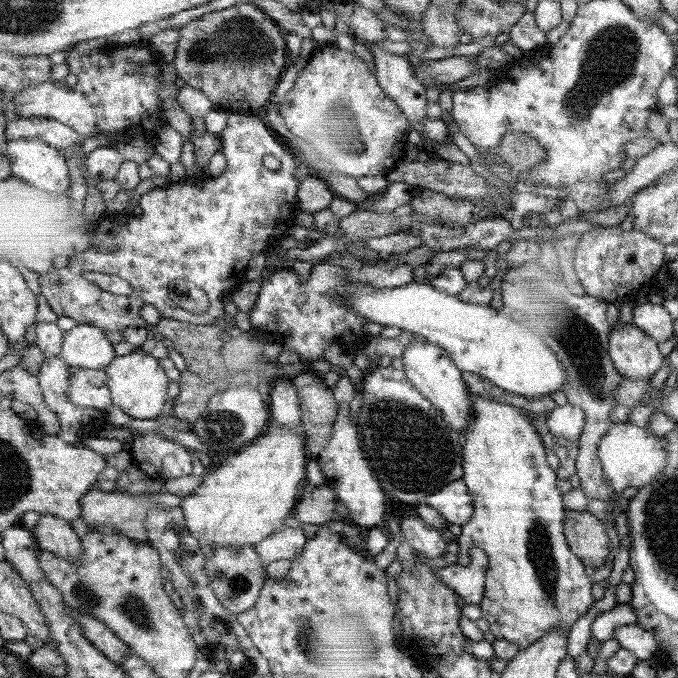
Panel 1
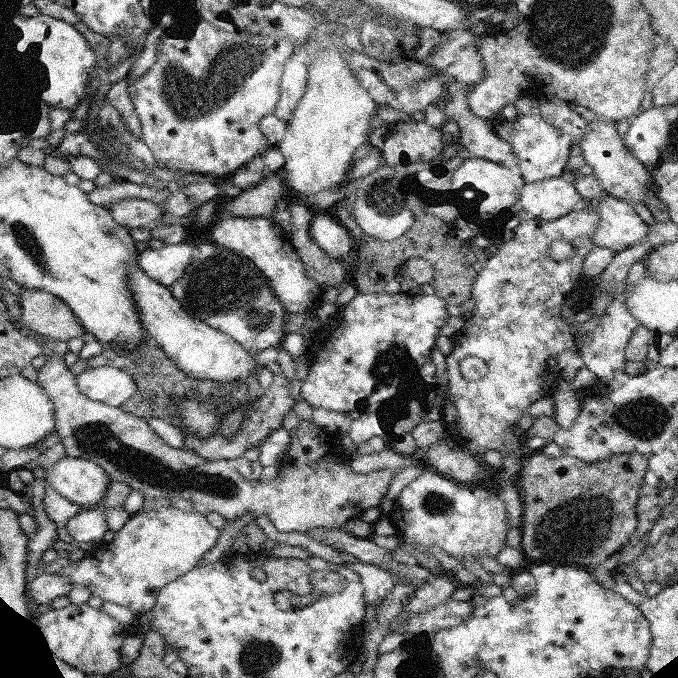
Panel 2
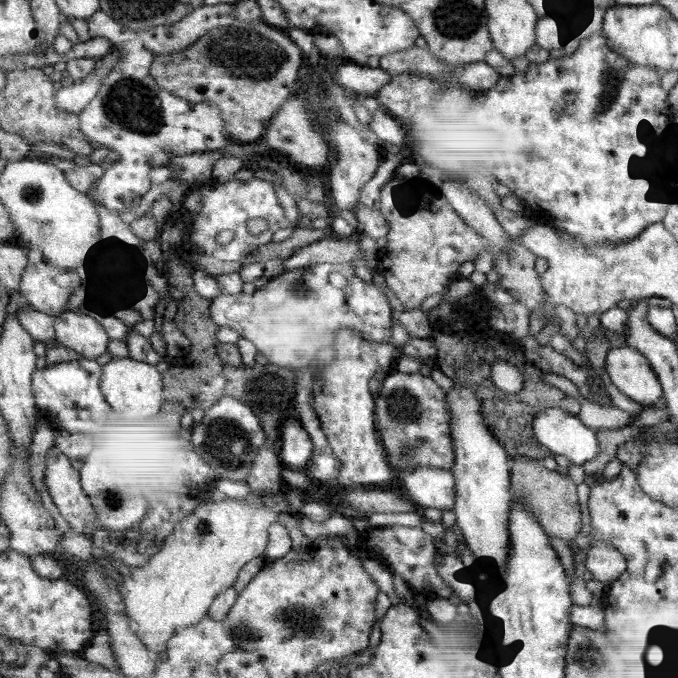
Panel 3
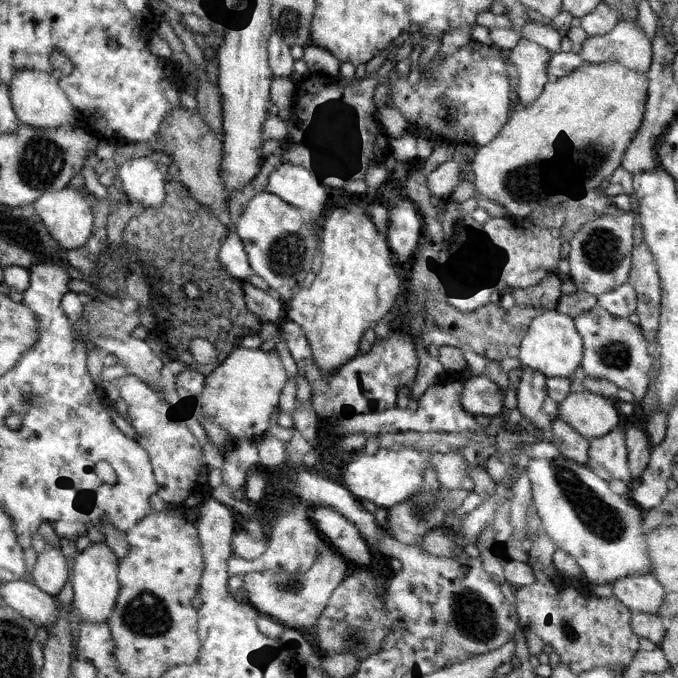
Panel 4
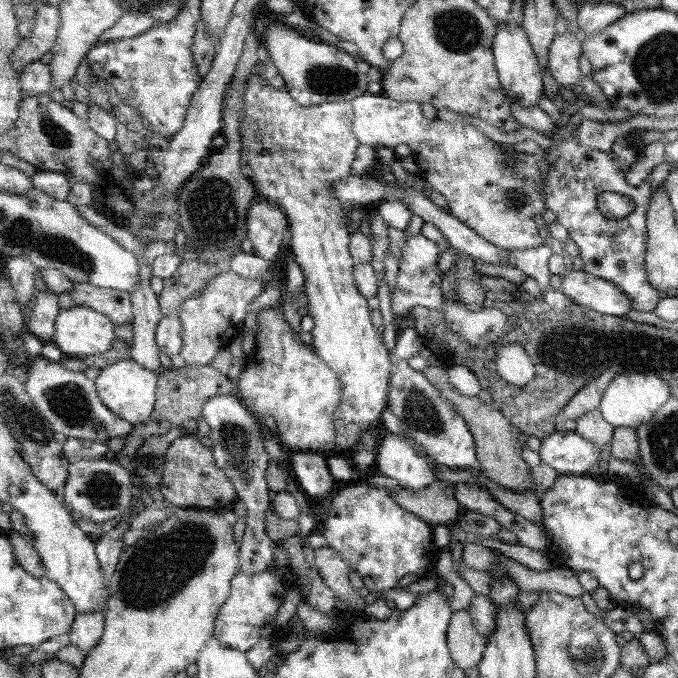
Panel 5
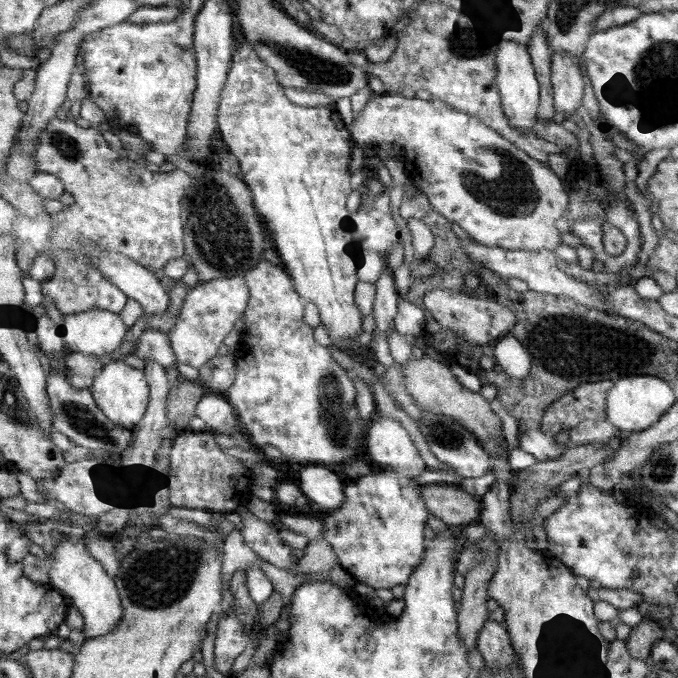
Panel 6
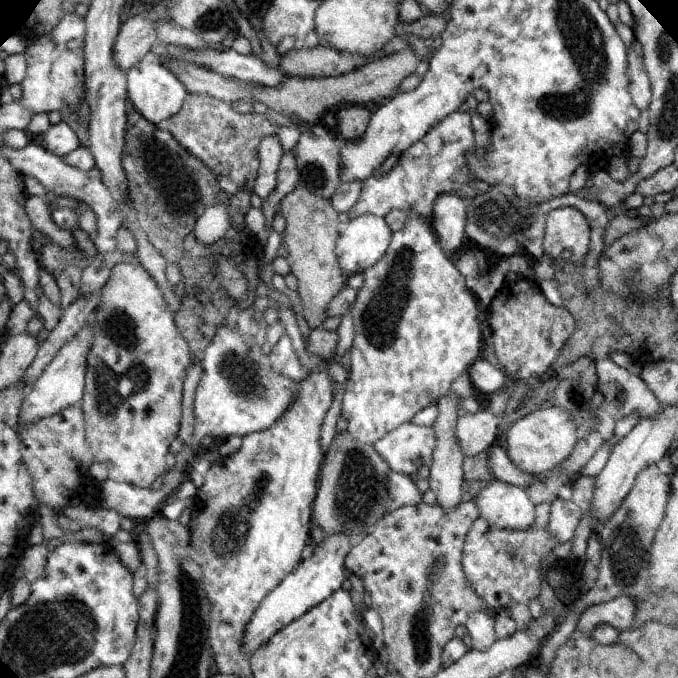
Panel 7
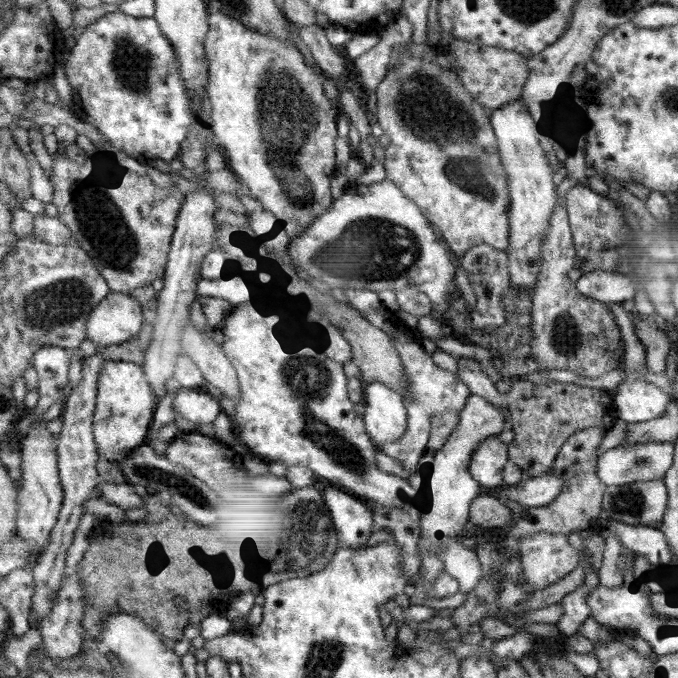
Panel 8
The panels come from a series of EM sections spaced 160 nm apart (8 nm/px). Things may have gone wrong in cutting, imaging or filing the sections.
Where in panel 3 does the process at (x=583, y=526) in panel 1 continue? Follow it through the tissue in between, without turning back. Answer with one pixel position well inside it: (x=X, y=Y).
(x=552, y=497)

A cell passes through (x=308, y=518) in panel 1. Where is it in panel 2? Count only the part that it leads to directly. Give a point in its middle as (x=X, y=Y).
(x=258, y=202)

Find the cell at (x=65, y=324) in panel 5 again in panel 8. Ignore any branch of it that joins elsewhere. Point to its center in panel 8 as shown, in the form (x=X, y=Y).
(x=119, y=319)

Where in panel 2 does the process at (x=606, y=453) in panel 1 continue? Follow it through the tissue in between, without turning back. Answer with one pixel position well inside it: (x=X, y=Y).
(x=12, y=412)

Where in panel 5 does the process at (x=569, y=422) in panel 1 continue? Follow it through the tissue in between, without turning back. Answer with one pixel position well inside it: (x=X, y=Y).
(x=570, y=454)

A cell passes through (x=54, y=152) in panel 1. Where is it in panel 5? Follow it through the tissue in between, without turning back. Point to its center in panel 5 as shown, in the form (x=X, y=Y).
(x=53, y=234)

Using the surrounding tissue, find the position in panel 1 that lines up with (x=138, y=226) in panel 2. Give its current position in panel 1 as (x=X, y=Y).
(x=444, y=544)

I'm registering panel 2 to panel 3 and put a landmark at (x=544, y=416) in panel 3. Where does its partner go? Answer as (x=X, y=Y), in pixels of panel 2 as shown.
(x=125, y=388)

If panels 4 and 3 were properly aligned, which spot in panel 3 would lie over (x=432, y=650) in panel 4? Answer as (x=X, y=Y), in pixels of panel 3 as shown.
(x=169, y=62)

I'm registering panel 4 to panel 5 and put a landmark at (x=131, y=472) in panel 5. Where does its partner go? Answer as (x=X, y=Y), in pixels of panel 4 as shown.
(x=574, y=264)

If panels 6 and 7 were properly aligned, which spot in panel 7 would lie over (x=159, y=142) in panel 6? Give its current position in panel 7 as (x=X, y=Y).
(x=340, y=606)

